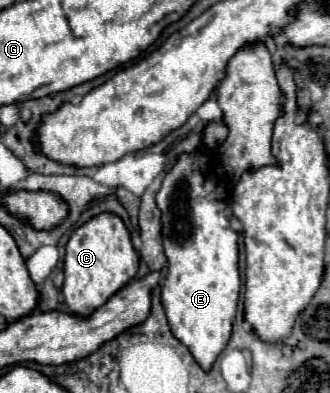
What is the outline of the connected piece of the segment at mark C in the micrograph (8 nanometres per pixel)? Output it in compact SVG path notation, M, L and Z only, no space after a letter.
M100 213L88 223L78 227L68 245L64 257L64 303L76 315L90 315L94 309L104 305L116 291L120 291L138 271L140 253L132 245L132 237L124 221L114 213Z

